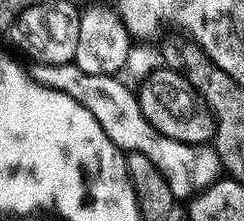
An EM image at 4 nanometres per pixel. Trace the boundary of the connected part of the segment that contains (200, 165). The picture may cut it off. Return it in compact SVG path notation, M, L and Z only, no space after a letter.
M32 63L29 68L30 74L41 86L49 86L53 90L61 90L61 94L69 94L93 118L97 118L101 130L109 134L109 138L122 148L124 153L136 152L145 154L161 174L165 174L165 182L169 182L169 190L173 190L176 201L186 202L196 192L210 186L212 182L220 179L219 156L215 153L210 143L186 144L177 142L177 138L165 138L141 114L139 109L139 97L134 91L131 92L119 81L118 75L106 76L105 74L85 74L74 64L36 64Z

